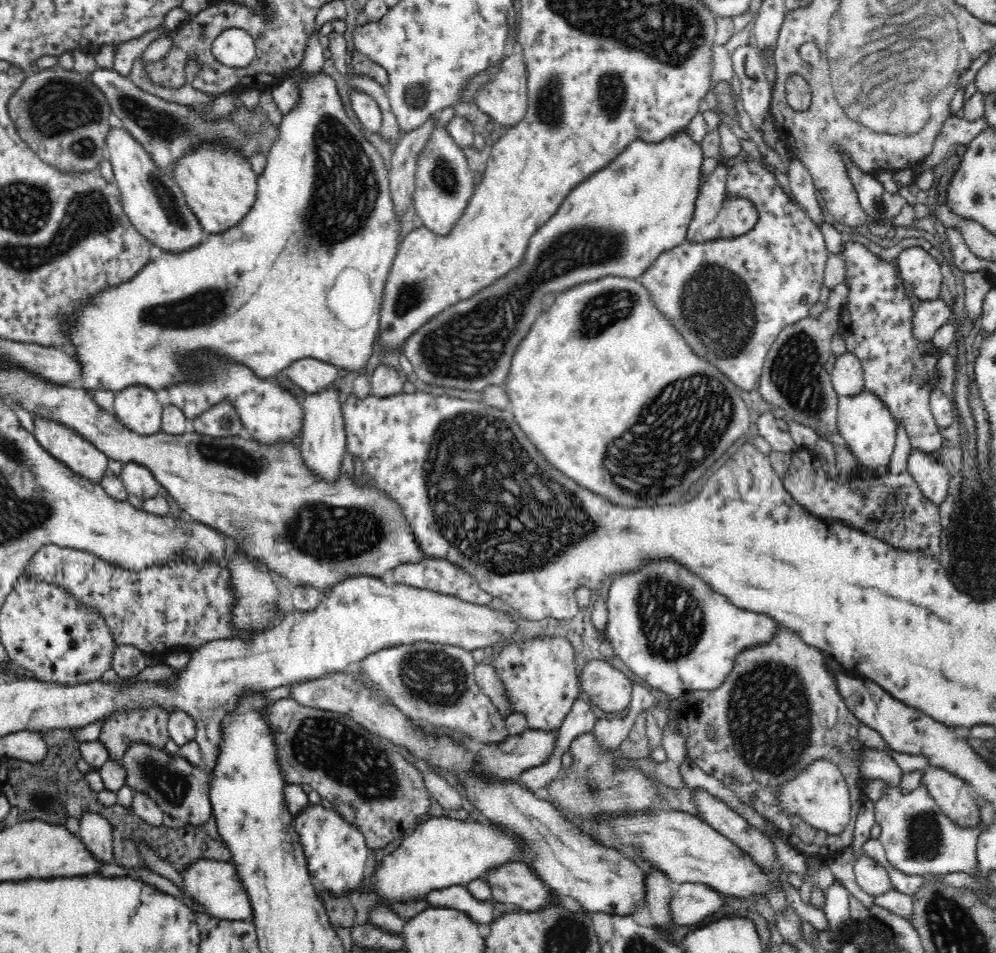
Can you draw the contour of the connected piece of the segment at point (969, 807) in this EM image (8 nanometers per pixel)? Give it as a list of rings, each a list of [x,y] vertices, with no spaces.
[[[928,764],[921,784],[946,816],[960,826],[974,826],[980,819],[976,795],[965,780],[942,767]]]

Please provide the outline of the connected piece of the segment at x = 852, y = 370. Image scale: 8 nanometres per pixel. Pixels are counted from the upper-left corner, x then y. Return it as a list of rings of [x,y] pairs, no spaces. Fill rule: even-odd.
[[[848,350],[835,357],[831,379],[838,396],[853,395],[861,391],[865,386],[865,371],[859,358]]]

